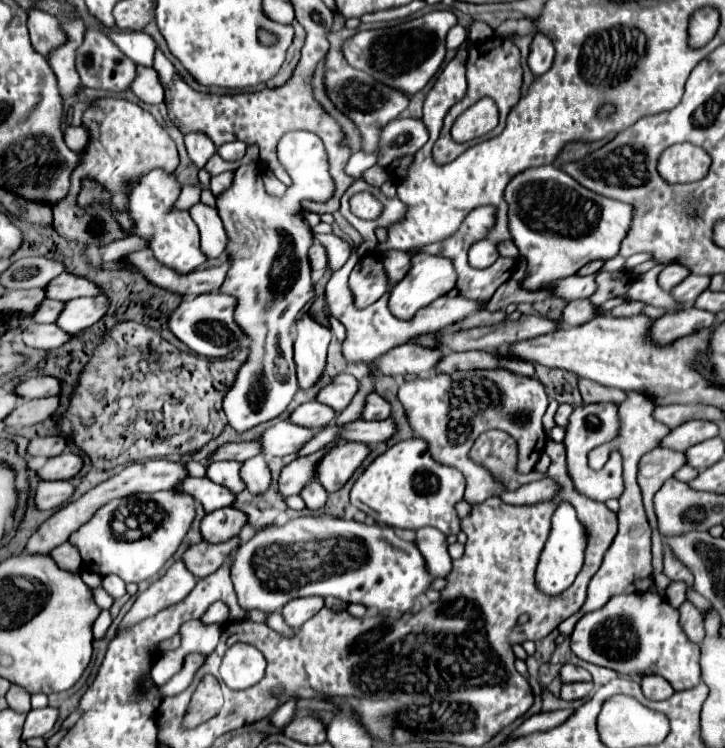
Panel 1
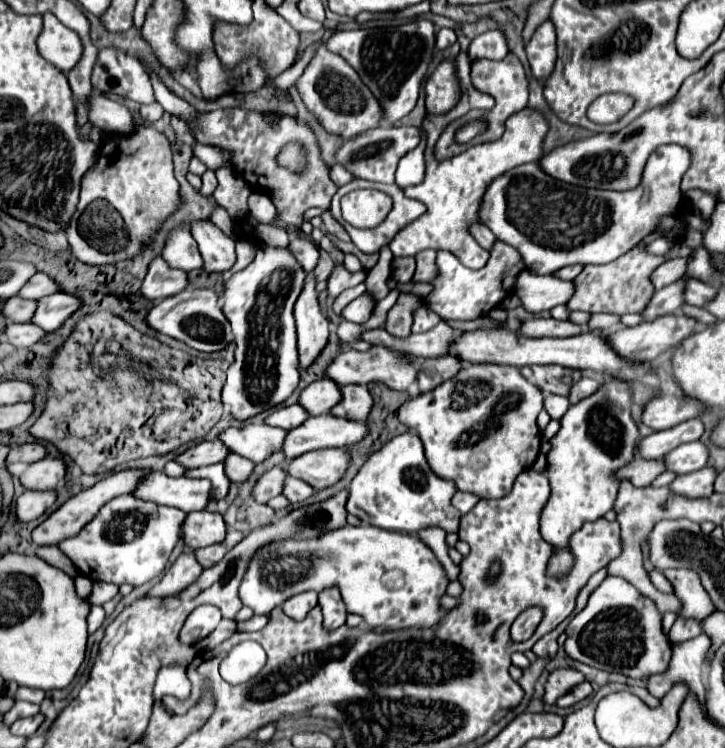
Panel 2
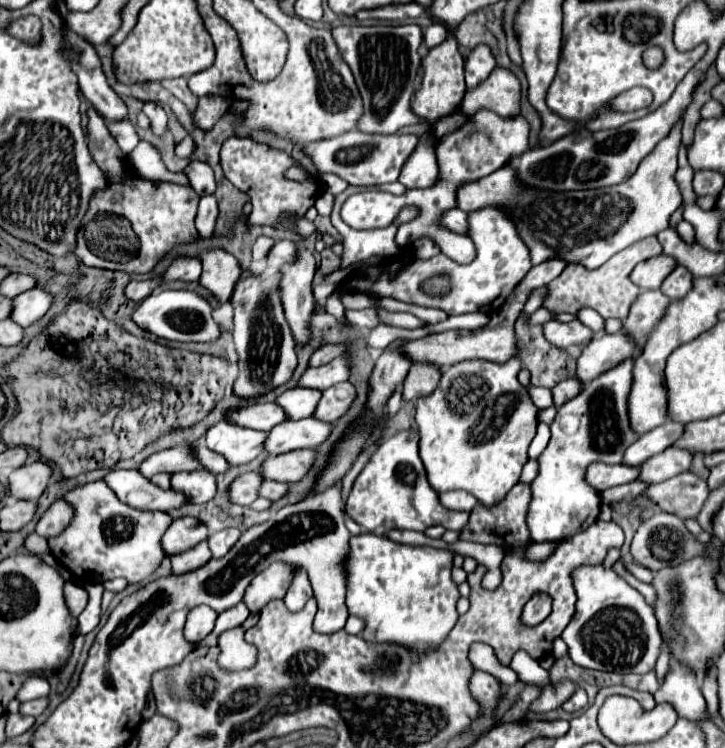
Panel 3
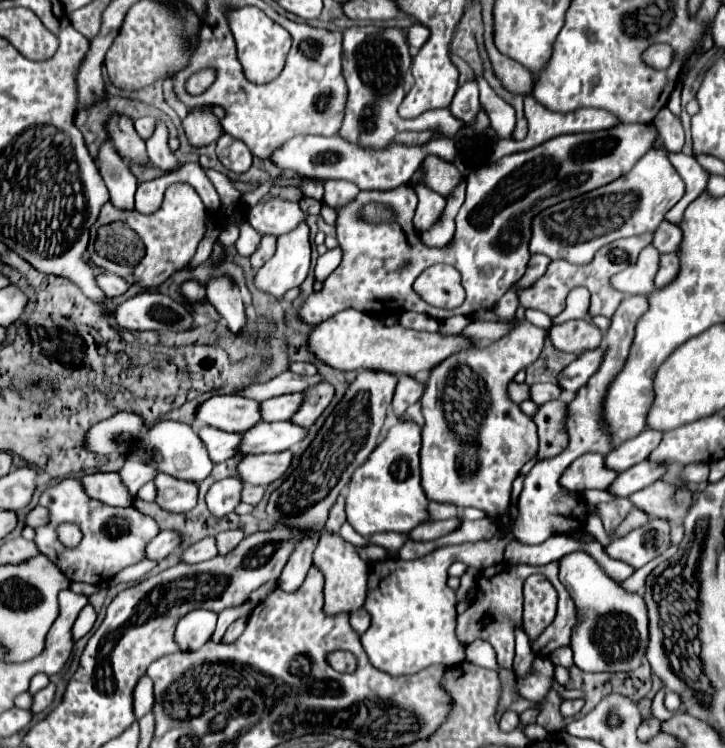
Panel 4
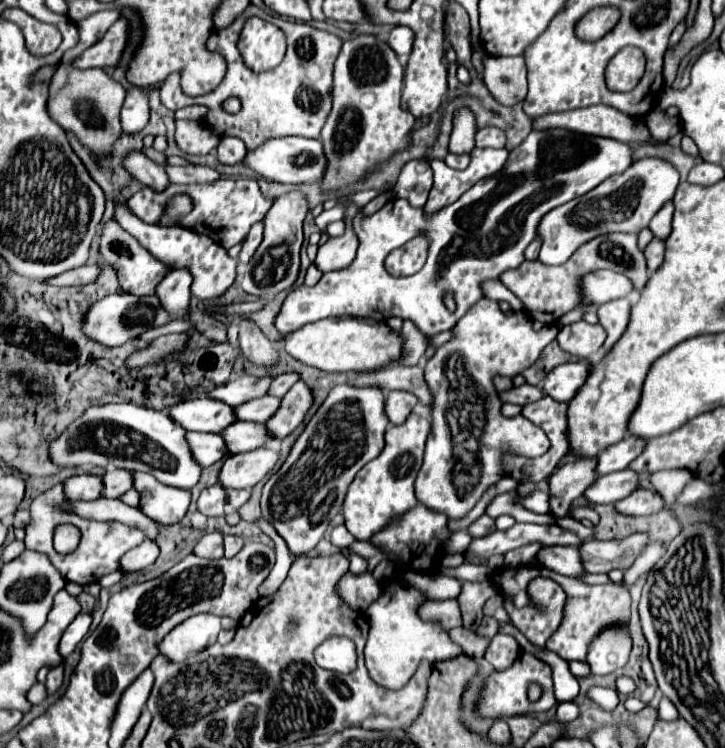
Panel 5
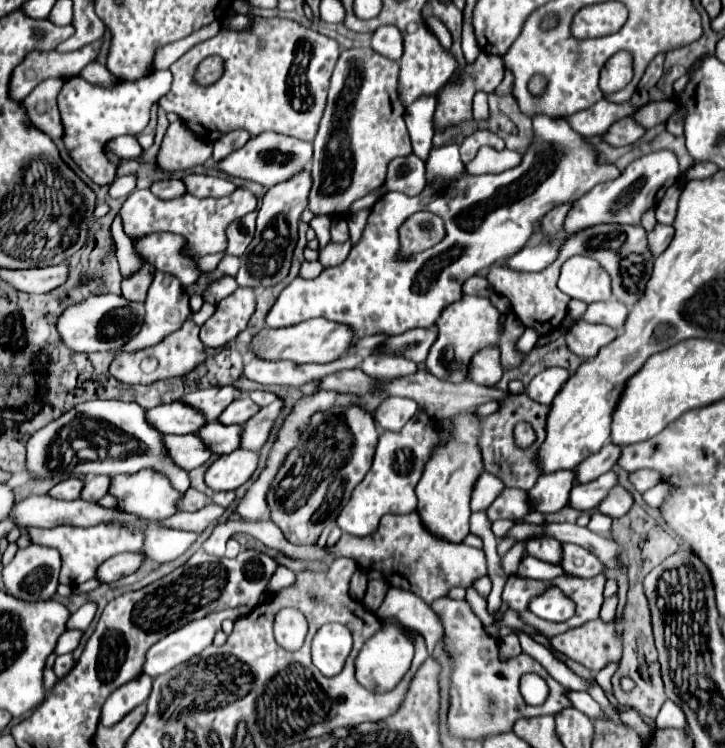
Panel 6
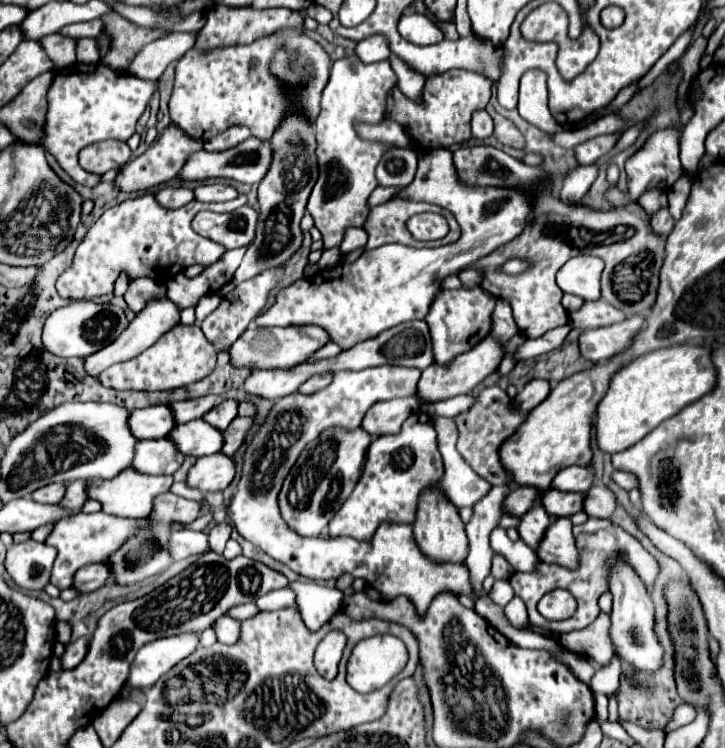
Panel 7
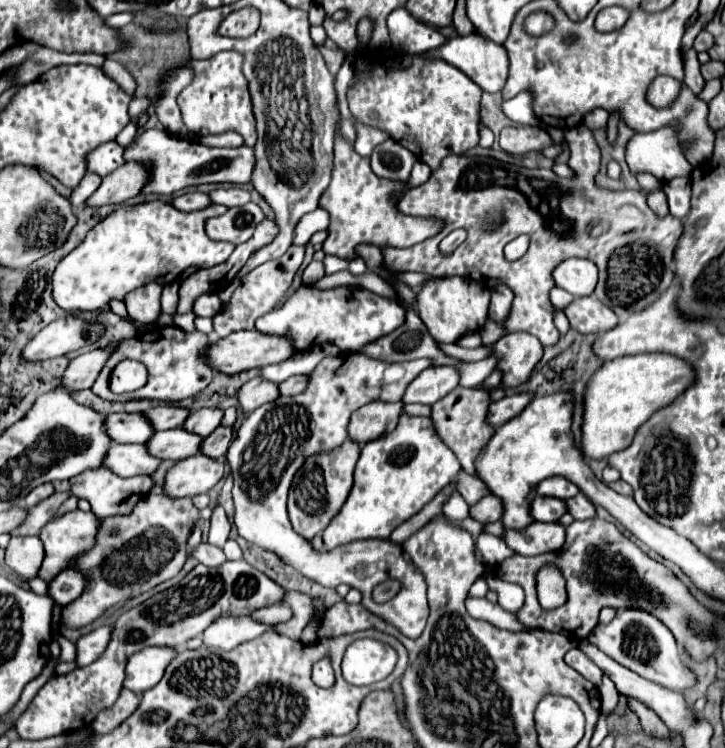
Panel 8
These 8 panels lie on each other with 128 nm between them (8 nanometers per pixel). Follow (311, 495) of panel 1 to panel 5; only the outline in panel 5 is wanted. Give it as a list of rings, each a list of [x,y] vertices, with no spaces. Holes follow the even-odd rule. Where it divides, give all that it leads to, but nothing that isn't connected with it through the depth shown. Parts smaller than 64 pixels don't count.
[[[228,490],[228,504],[232,508],[240,508],[242,504],[246,504],[250,500],[250,490]]]

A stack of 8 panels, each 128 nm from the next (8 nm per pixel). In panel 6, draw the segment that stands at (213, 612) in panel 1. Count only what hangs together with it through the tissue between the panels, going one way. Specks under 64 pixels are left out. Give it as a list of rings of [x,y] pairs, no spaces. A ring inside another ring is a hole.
[[[241,606],[238,608],[229,608],[229,610],[223,612],[214,612],[214,614],[208,614],[206,618],[200,618],[200,620],[194,620],[194,622],[188,622],[186,626],[174,630],[170,636],[162,638],[158,644],[154,644],[148,654],[146,654],[146,664],[144,664],[144,672],[146,674],[152,674],[152,678],[160,676],[160,674],[166,674],[168,670],[172,670],[174,666],[190,660],[192,656],[200,654],[206,646],[212,644],[216,632],[222,628],[222,622],[226,619],[236,620],[240,616],[245,616],[251,612],[252,608],[247,606]]]

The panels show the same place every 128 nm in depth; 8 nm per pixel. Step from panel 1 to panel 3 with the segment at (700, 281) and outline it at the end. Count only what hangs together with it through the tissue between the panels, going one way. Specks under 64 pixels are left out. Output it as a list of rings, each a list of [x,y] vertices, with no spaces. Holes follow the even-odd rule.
[[[641,290],[628,318],[624,320],[624,330],[630,332],[636,342],[642,342],[650,330],[654,330],[666,314],[670,298],[658,290]]]

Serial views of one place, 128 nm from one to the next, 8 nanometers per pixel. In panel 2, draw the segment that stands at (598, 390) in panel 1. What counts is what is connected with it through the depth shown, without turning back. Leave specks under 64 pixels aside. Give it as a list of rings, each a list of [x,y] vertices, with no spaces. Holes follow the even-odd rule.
[[[584,376],[580,382],[576,382],[576,386],[574,386],[574,390],[570,392],[570,398],[568,398],[568,400],[570,400],[572,404],[576,404],[576,402],[580,402],[580,400],[592,396],[600,386],[602,386],[602,382]]]

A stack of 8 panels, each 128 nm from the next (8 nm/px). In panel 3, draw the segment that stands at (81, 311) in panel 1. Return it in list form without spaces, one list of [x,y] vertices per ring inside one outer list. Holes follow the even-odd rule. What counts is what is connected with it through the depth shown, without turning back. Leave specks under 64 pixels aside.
[[[32,288],[16,296],[12,302],[14,302],[12,320],[18,322],[22,328],[28,328],[48,314],[50,306],[54,304],[54,296],[44,292],[42,288]]]

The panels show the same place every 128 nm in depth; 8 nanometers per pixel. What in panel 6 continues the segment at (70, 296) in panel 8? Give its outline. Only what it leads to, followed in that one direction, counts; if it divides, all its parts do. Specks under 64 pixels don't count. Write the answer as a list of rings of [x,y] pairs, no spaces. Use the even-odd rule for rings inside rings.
[[[236,188],[232,194],[222,198],[198,198],[194,194],[184,192],[172,200],[160,200],[150,190],[134,190],[124,206],[120,208],[124,232],[130,238],[142,238],[152,232],[176,232],[186,236],[188,240],[188,254],[192,256],[206,256],[224,252],[228,246],[226,230],[232,222],[254,212],[258,206],[258,198],[244,188]]]

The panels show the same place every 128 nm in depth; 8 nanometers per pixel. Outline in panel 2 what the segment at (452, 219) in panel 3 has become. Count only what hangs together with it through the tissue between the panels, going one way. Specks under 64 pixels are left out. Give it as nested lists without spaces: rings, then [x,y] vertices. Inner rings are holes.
[[[478,224],[478,226],[472,226],[472,234],[474,234],[474,238],[476,238],[476,242],[482,246],[482,248],[486,248],[486,250],[492,250],[492,246],[494,246],[494,242],[496,242],[496,236],[484,226],[484,224]]]

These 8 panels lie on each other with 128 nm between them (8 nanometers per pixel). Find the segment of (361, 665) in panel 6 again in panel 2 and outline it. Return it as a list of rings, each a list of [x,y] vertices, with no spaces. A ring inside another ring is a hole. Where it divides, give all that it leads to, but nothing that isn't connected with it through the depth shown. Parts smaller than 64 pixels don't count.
[[[342,526],[316,538],[286,538],[270,542],[256,550],[248,570],[240,584],[240,600],[256,614],[270,614],[282,606],[288,598],[300,592],[322,592],[326,588],[338,588],[348,612],[360,614],[370,628],[430,628],[440,620],[440,596],[446,592],[448,578],[432,554],[432,550],[416,536],[394,530],[382,530],[376,526]]]

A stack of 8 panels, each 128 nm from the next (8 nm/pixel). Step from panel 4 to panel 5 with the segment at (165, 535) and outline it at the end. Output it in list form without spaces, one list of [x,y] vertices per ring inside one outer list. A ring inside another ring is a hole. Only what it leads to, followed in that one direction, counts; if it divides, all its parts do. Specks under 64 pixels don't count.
[[[146,538],[140,546],[136,546],[134,550],[130,550],[128,554],[122,556],[122,570],[126,570],[126,572],[144,570],[144,568],[148,568],[150,564],[154,564],[158,556],[160,556],[158,544],[152,542],[150,538]]]

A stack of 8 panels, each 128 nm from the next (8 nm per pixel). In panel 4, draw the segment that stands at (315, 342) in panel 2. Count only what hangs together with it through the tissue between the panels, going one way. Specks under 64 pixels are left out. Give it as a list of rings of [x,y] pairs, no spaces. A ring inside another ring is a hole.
[[[302,224],[290,234],[278,236],[274,258],[256,270],[256,288],[282,298],[284,292],[300,286],[310,272],[310,240],[308,226]]]

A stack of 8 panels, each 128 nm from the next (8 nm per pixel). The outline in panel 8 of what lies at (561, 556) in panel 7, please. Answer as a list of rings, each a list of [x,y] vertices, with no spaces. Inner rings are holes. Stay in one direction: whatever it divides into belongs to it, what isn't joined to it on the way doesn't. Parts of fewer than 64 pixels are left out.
[[[534,522],[526,530],[506,530],[506,544],[522,556],[558,552],[566,542],[566,526],[560,522]]]

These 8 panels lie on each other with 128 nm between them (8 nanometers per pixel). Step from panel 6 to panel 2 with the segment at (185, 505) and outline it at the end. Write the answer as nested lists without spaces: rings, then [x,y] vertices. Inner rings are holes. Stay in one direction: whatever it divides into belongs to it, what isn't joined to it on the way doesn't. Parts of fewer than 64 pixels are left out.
[[[280,466],[268,470],[268,472],[258,480],[258,484],[256,484],[256,488],[254,488],[254,498],[256,498],[258,502],[266,504],[270,498],[280,496],[282,490],[284,490],[286,478],[288,478],[288,474],[286,474],[286,470],[280,468]]]

